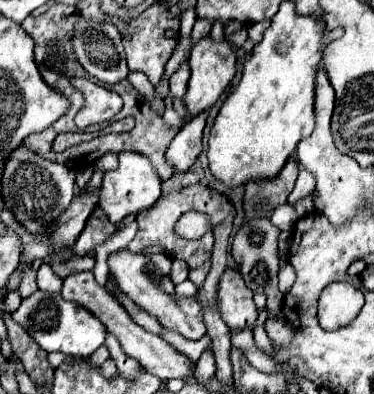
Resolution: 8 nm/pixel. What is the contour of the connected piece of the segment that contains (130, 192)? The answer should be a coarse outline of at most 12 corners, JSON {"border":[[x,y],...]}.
{"border":[[136,151],[104,173],[98,205],[112,223],[152,207],[162,179]]}

